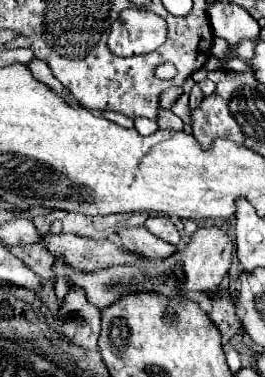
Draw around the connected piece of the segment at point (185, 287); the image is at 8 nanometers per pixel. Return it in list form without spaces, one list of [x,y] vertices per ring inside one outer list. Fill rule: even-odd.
[[[199,228],[183,250],[175,252],[169,260],[161,260],[161,264],[147,262],[147,264],[109,266],[105,270],[91,272],[91,276],[87,272],[73,270],[61,256],[55,256],[55,266],[63,270],[63,274],[67,276],[69,288],[83,290],[87,294],[89,304],[97,306],[99,310],[105,310],[127,294],[157,292],[167,298],[181,298],[187,296],[189,292],[213,292],[221,286],[221,282],[229,274],[233,258],[231,254],[233,254],[233,244],[227,234],[223,234],[219,228]]]

